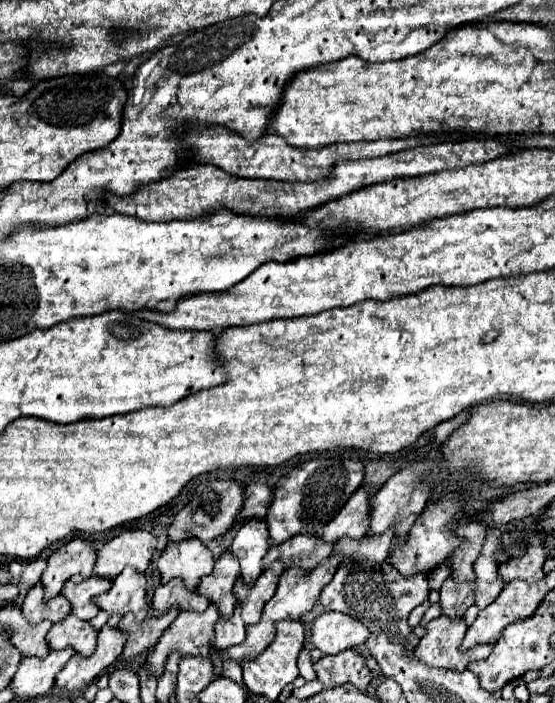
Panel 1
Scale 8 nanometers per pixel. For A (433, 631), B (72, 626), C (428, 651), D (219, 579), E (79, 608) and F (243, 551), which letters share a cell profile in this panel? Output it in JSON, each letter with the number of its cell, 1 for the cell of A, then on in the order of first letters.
{"A":1,"B":2,"C":1,"D":3,"E":4,"F":5}

